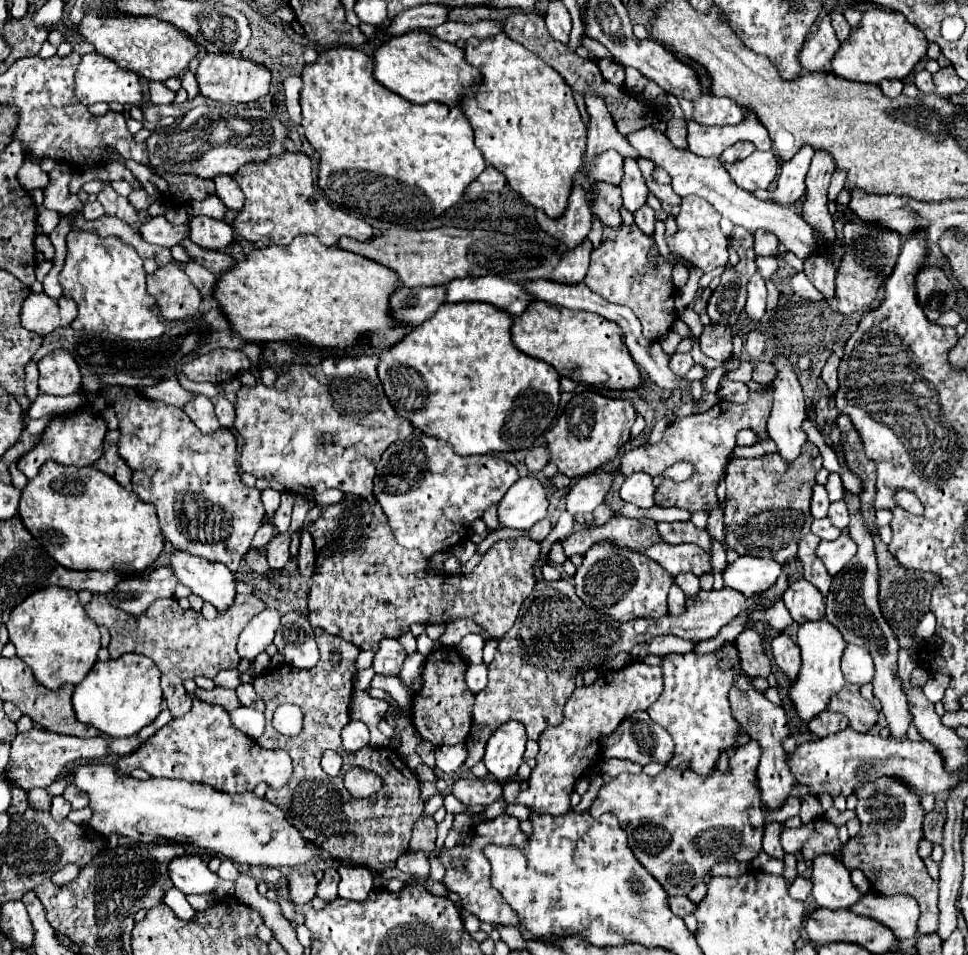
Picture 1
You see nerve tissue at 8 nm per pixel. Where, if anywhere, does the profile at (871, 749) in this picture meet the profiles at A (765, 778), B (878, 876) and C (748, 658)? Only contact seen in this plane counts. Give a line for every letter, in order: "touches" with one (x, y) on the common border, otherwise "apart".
A: touches (790, 768)
B: touches (890, 775)
C: apart

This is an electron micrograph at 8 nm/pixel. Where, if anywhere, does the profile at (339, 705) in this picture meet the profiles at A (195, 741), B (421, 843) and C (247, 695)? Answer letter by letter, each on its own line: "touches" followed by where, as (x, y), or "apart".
A: touches (290, 758)
B: touches (408, 841)
C: touches (259, 695)

